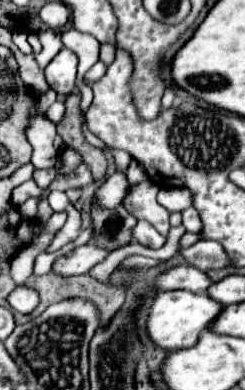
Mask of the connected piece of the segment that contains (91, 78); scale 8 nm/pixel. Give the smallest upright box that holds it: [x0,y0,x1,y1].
[84,61,106,83]

